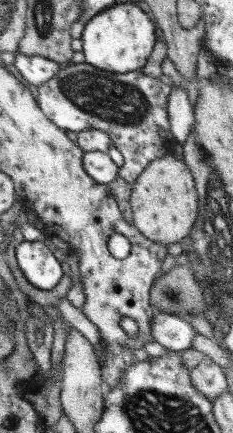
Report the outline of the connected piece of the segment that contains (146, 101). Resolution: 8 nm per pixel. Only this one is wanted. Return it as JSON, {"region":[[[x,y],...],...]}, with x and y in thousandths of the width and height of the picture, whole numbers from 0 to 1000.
{"region":[[[365,141],[266,157],[240,178],[163,201],[159,229],[180,259],[258,298],[335,307],[378,296],[446,300],[532,363],[519,404],[575,423],[627,395],[644,376],[747,349],[764,333],[738,307],[721,259],[721,226],[738,208],[747,199],[695,192],[682,180],[622,173],[605,162],[541,169],[459,166]]]}

